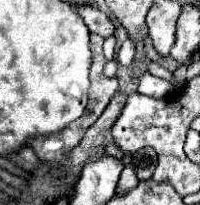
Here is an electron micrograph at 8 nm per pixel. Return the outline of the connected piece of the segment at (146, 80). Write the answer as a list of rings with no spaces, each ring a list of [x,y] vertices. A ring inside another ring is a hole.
[[[144,73],[140,79],[140,85],[138,85],[138,93],[154,97],[154,99],[166,99],[166,95],[172,93],[172,85],[160,77]]]

